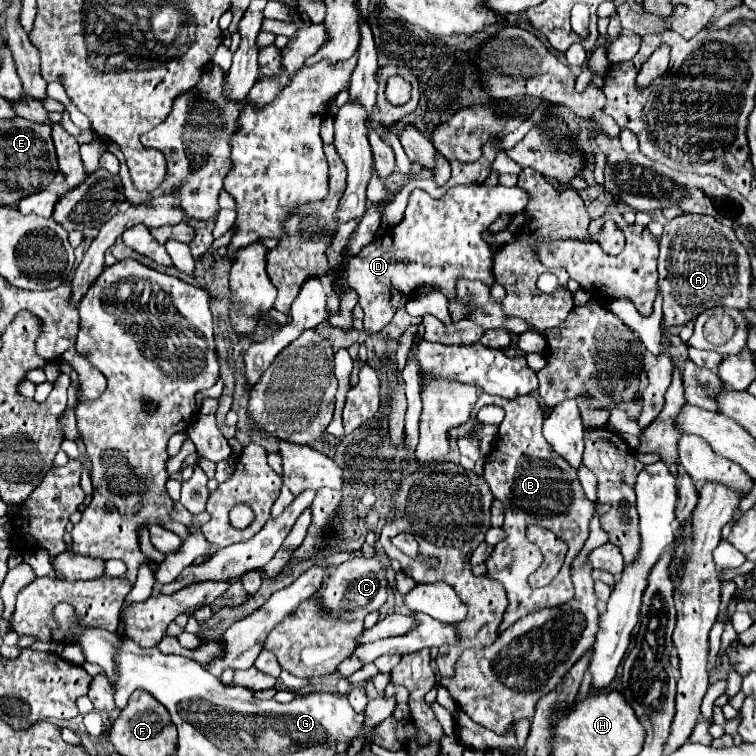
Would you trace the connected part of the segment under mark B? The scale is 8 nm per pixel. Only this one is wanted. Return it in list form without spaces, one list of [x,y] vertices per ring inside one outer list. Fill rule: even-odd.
[[[481,392],[473,408],[471,420],[476,418],[477,412],[488,403],[497,404],[505,410],[505,420],[499,426],[497,446],[487,456],[485,472],[483,472],[493,496],[505,504],[503,530],[507,538],[499,542],[493,554],[487,558],[487,568],[489,568],[487,574],[503,582],[509,598],[509,606],[505,610],[498,630],[502,633],[519,618],[535,610],[555,608],[573,598],[569,568],[573,558],[581,552],[583,540],[587,540],[587,528],[593,516],[593,504],[583,494],[581,482],[577,478],[577,470],[571,468],[557,452],[553,452],[547,440],[543,440],[543,432],[541,432],[543,410],[539,408],[533,396],[507,400],[501,396]],[[527,524],[543,524],[569,546],[569,552],[559,576],[555,576],[555,580],[545,588],[531,588],[528,584],[528,577],[539,568],[543,562],[543,555],[540,549],[526,538]],[[521,567],[524,567],[524,571]]]

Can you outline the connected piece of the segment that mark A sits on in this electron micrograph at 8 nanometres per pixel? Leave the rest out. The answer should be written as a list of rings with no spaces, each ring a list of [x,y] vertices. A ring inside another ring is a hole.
[[[683,214],[665,224],[659,252],[659,288],[663,292],[663,326],[683,326],[697,318],[701,312],[717,306],[729,306],[737,310],[747,310],[751,300],[751,264],[745,246],[737,240],[735,230],[723,226],[711,216]]]

